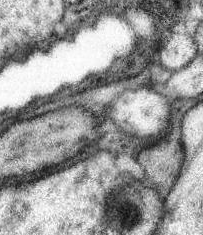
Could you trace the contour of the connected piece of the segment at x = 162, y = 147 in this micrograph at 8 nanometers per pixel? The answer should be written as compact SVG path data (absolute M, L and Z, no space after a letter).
M181 137L157 140L138 157L145 181L153 187L172 191L185 165L186 150Z

